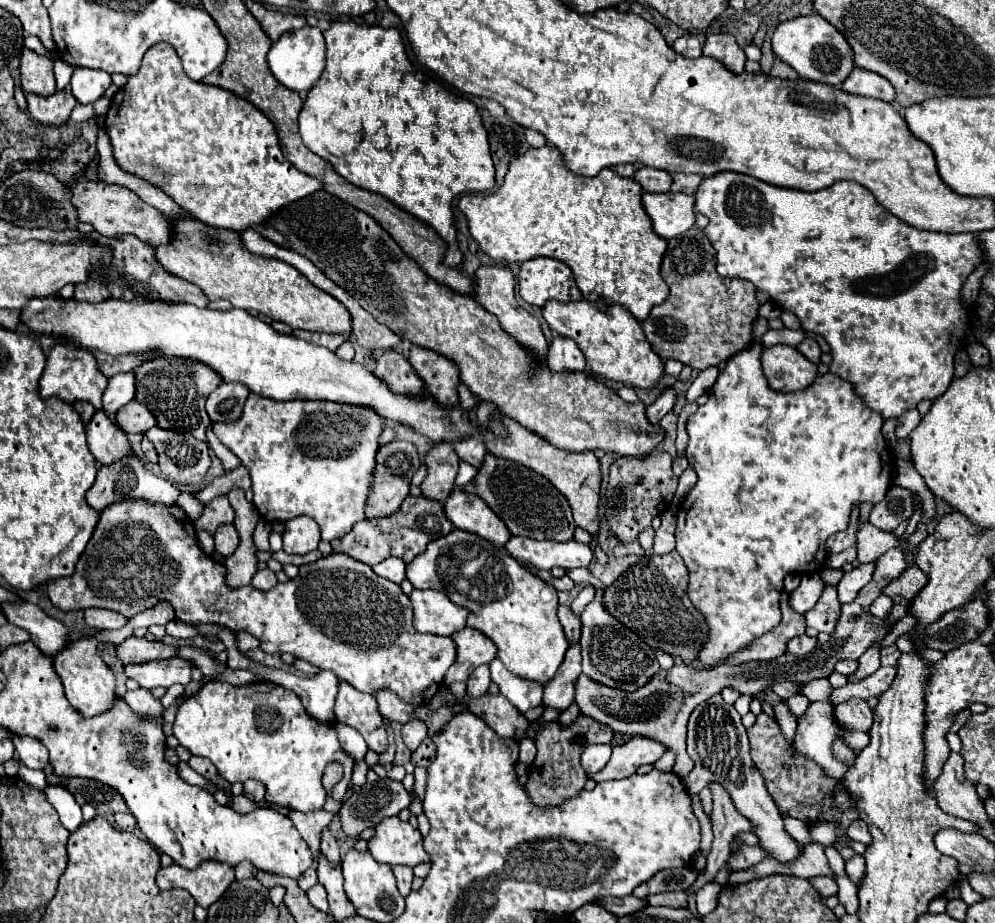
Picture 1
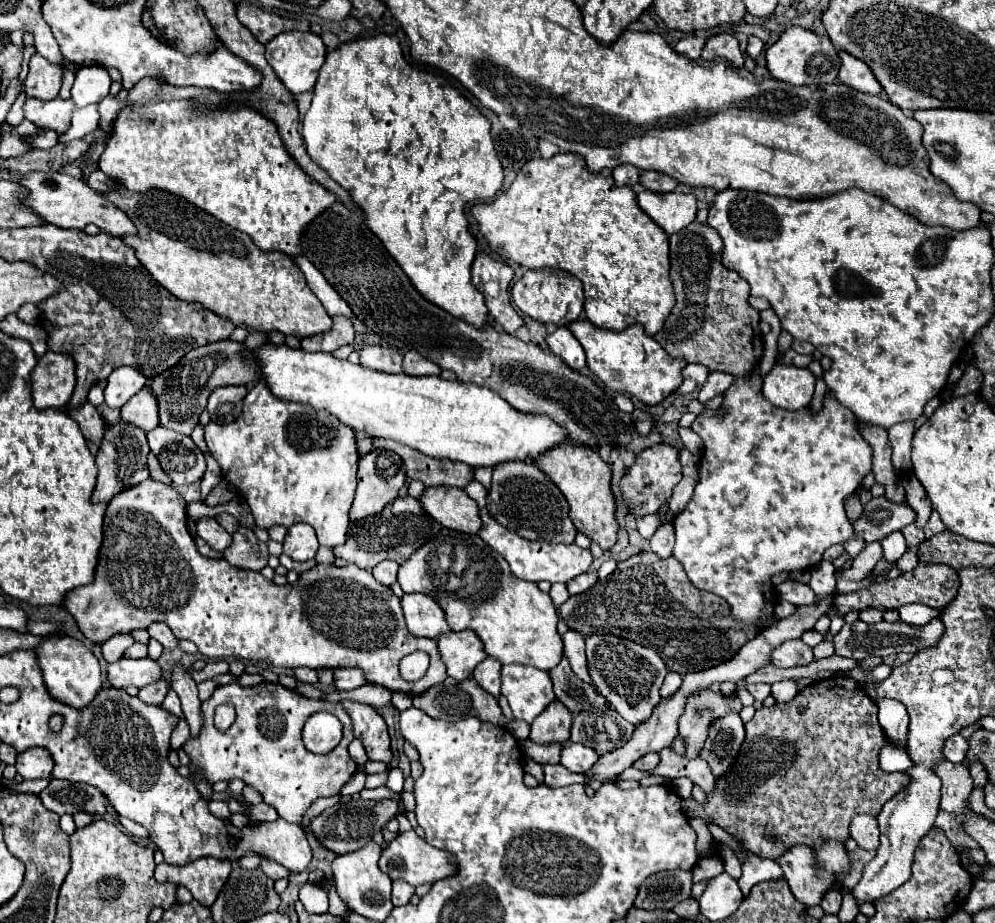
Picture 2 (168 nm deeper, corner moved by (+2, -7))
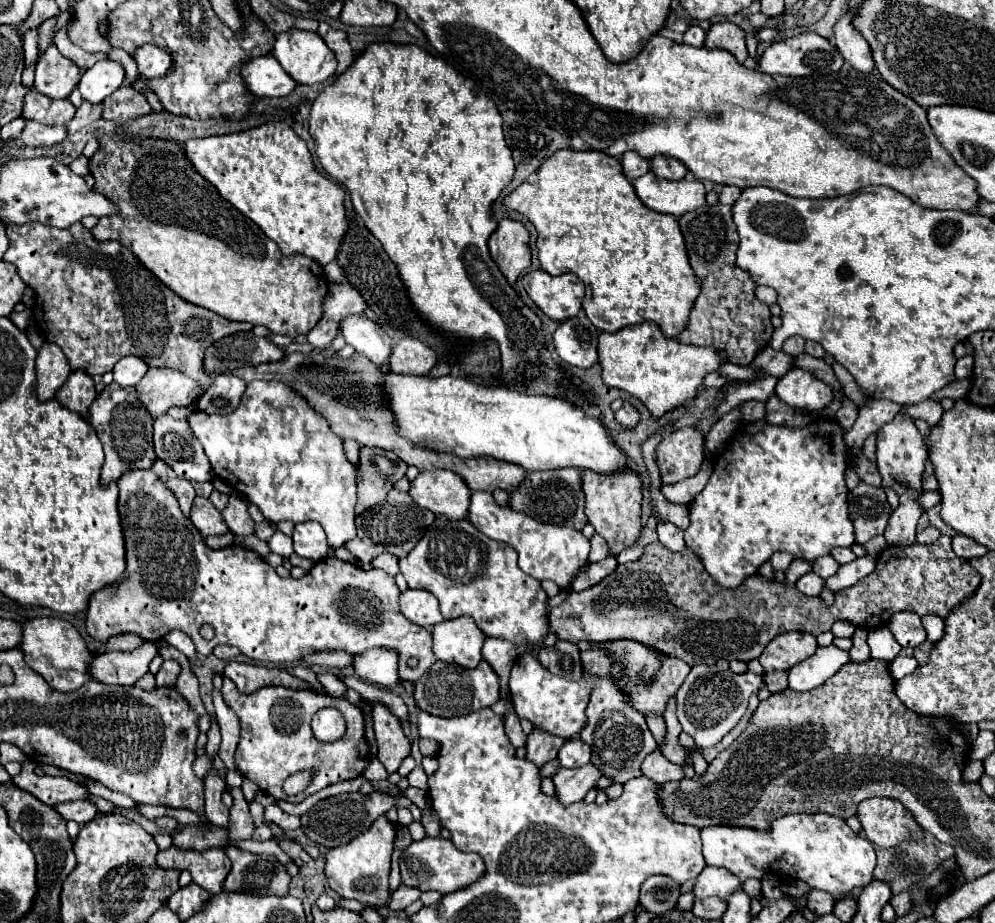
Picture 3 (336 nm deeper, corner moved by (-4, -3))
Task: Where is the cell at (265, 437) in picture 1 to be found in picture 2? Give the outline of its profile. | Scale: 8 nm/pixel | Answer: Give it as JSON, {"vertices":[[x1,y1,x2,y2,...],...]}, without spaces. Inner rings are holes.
{"vertices":[[258,381,250,393,246,395,244,399,244,409,242,409,242,415,232,421,232,423,226,423,226,425,216,425,216,423,208,423,204,427,204,435,206,435,206,445,212,453,212,457,218,461,218,465,222,467,222,473,224,477,234,483,240,493,244,495,244,499,248,501,250,509,252,509,252,515,254,515,254,521,258,527,264,527,264,529,270,529,272,525,284,525,284,527,290,527,294,523,288,523,288,519,302,519,302,523,308,523,314,527,316,535,318,535,318,541,320,545,326,545,326,547,336,547,336,545,342,545,346,541,346,529,350,525,350,519,348,519,348,511,350,511,350,505,352,505,352,499,354,499,354,489,356,489,356,471,358,471,358,461,360,461,360,453,358,453,358,445,356,445,356,433,354,429,350,429,348,425,342,425,342,421,338,421,334,415,326,413,326,411,316,411,312,409,310,405,302,405,302,403,288,403,288,401,278,401,266,387,264,381]]}

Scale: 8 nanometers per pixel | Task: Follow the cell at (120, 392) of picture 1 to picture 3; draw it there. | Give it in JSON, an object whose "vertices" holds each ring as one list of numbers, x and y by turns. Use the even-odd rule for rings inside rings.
{"vertices":[[128,355,124,359,120,359,112,373,114,373,114,381,122,387,130,387,130,385,136,385,148,371,148,365,140,359,140,357,134,357,134,355]]}

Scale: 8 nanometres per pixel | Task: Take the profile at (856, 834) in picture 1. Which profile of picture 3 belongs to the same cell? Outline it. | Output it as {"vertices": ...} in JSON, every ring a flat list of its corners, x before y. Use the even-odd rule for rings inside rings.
{"vertices":[[874,797,874,799,866,799,858,805,858,821,862,823,862,829,866,833,866,837,878,845,878,847,884,847,884,849,890,849,890,847,898,847,900,843,904,841,922,841,924,839,924,833,922,833,922,827,914,821,912,813,896,799,892,797]]}

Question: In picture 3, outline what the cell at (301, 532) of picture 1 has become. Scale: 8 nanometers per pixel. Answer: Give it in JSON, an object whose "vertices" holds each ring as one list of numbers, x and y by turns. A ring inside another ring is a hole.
{"vertices":[[316,521,296,523,294,533,292,533,292,541,294,541,294,551,300,557,306,557,312,561,324,559,330,551,330,547,326,543,326,533,324,533,322,525]]}

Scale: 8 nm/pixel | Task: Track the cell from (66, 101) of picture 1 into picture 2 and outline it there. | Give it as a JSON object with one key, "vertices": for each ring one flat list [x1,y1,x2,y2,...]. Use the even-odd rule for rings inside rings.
{"vertices":[[28,99,24,105,24,115,28,121,32,121,36,127,54,129,54,131,68,131,70,129,70,117,74,111,72,99,52,99,52,101,40,101,40,99]]}

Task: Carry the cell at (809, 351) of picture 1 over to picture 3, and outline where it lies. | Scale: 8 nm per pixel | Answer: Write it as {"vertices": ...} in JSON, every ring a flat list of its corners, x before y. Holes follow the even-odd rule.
{"vertices":[[768,345,766,349,756,353,756,361,752,361,752,365,748,365,748,369,744,369,740,365,726,363,720,367,720,375,738,379,738,381,752,381,752,379,760,379,764,375,774,375,780,379,790,369,792,369,792,357,786,355,784,351,774,351]]}

